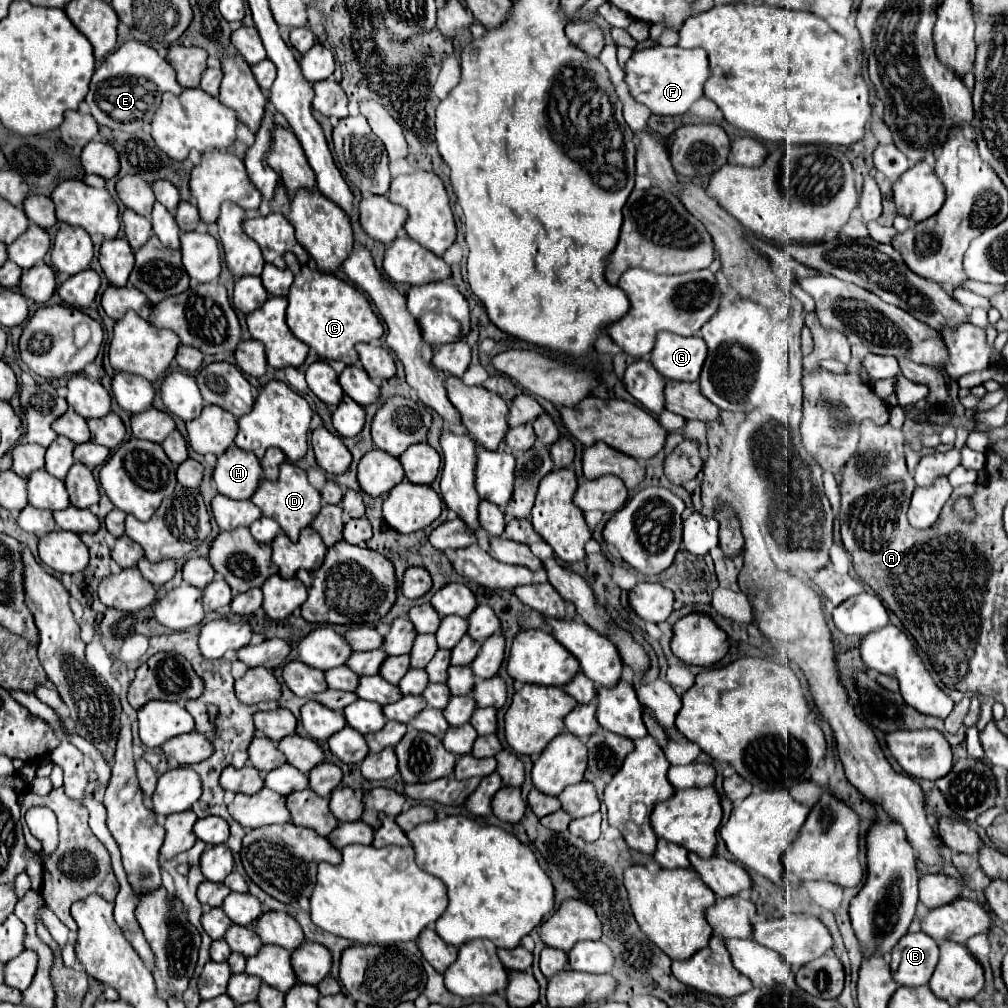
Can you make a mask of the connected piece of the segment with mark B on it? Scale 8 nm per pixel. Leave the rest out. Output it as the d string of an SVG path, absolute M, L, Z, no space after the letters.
M908 932L900 938L892 952L892 976L900 986L928 984L940 950L934 938L924 932Z

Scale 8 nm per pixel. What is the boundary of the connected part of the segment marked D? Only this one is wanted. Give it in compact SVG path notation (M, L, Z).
M286 462L280 466L280 478L276 482L264 480L256 490L256 494L252 496L252 502L262 510L264 516L274 518L292 542L298 542L300 530L310 526L310 522L320 512L320 492L308 482L306 472L302 468Z

